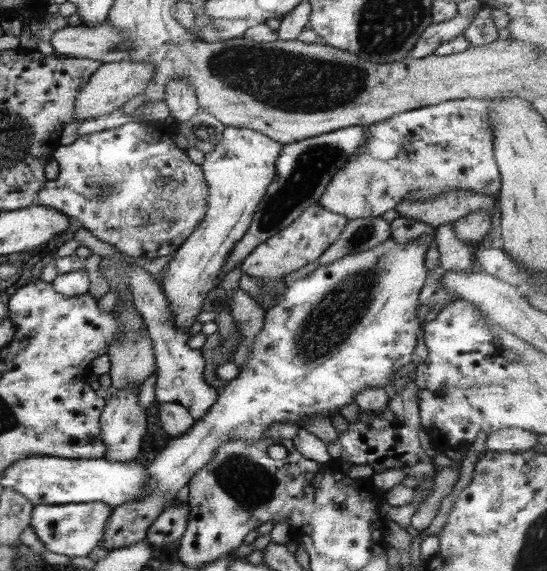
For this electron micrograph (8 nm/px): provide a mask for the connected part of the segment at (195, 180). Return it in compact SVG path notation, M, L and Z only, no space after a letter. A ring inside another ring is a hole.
M130 121L116 128L83 135L69 146L60 145L53 150L52 156L59 164L59 174L43 184L35 204L57 209L78 220L93 236L129 257L159 258L177 252L205 217L209 188L201 165L195 164L187 152L174 144L170 133L172 127Z

